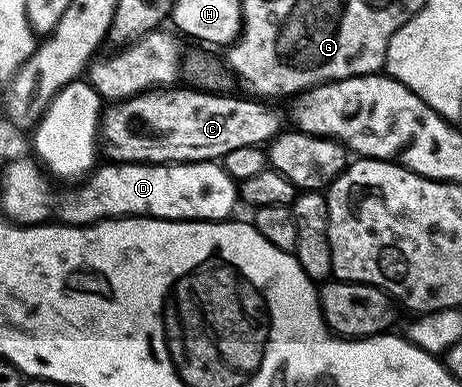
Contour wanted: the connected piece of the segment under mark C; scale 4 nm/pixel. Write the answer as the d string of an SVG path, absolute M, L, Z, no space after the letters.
M173 85L163 89L143 91L140 95L135 95L129 99L122 99L105 106L100 116L100 134L98 136L98 143L102 148L103 158L114 163L206 163L209 161L220 161L223 160L226 153L230 153L230 149L242 149L242 145L254 145L255 147L267 145L282 130L280 115L268 104L271 102L261 101L256 97L235 99L232 95L224 95L228 93L213 93L207 89L193 89L191 86L189 86L190 88L180 86Z

